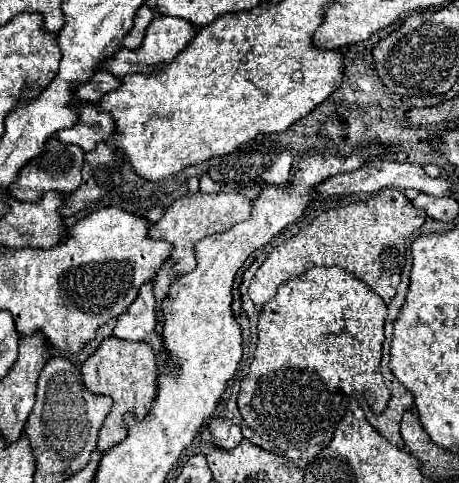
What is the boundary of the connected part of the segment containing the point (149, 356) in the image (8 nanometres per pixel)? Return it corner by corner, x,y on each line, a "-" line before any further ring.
105,338
103,344
97,348
93,356
85,360
81,366
83,384
91,394
105,394
113,398
113,408
105,418
103,428
99,430
97,440
97,452
105,454
115,444
123,442
127,436
127,424
123,416
131,412
135,420
143,420
153,404
153,398
157,394
157,376
159,376
159,362
153,352
153,348
145,342
123,342
117,338

